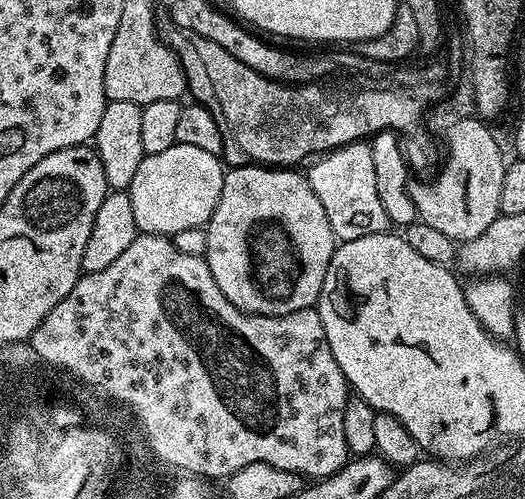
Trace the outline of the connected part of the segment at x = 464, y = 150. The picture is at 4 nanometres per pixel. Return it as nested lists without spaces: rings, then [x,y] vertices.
[[[472,117],[461,118],[450,128],[449,151],[446,154],[444,151],[445,163],[441,171],[430,182],[413,180],[409,184],[409,195],[415,200],[418,219],[451,236],[451,240],[458,244],[483,236],[501,214],[503,176],[507,165],[507,157],[496,136],[485,127],[488,125],[480,117]]]

